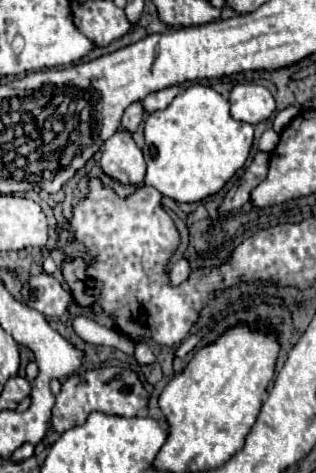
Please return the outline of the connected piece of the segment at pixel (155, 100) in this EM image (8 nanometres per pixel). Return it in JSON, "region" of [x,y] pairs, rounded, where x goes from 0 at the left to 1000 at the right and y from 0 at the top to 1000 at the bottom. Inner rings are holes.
{"region":[[[528,184],[528,188],[509,188],[509,192],[491,192],[478,201],[465,201],[453,209],[453,226],[465,239],[484,239],[484,235],[503,235],[503,230],[522,230],[547,205],[566,197],[566,184]]]}

